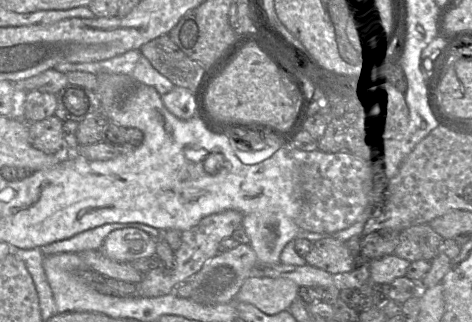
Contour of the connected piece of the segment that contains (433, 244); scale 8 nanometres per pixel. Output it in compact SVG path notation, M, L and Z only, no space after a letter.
M430 223L419 224L404 230L403 238L395 254L410 262L417 260L432 261L440 253L444 238Z

